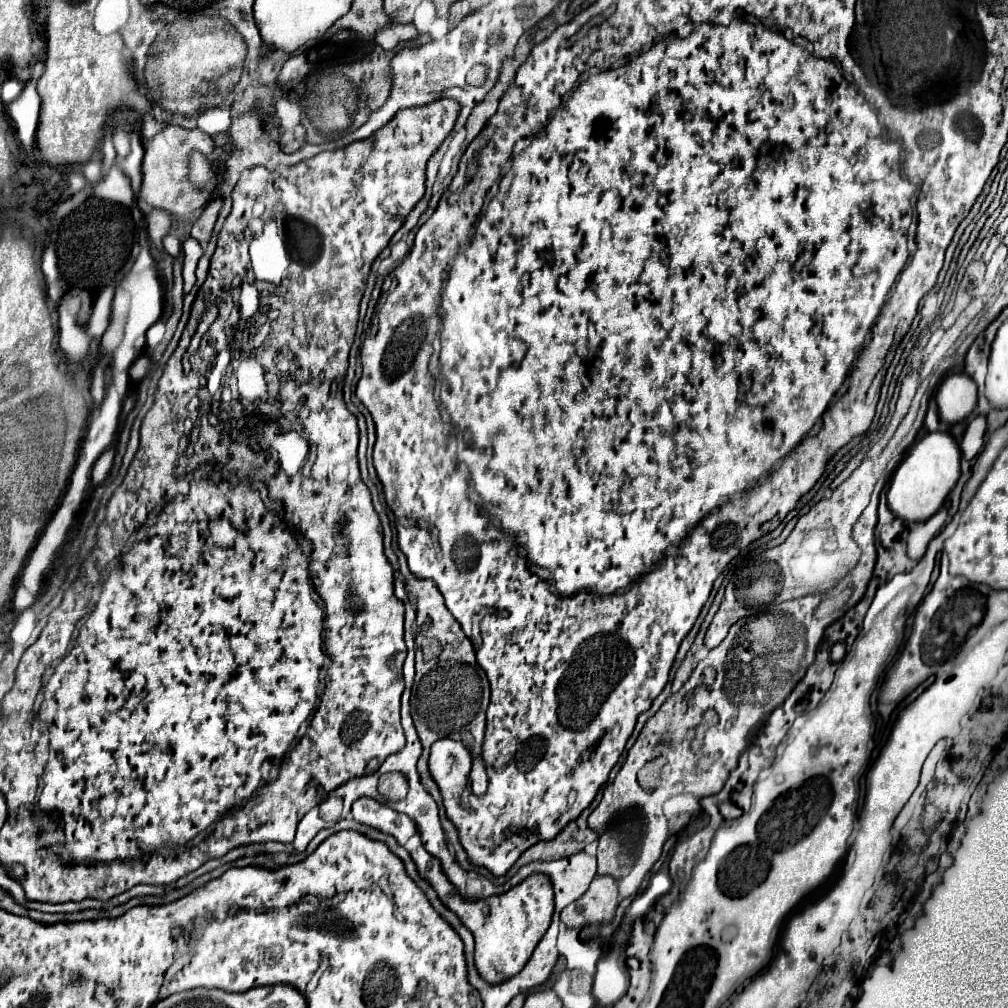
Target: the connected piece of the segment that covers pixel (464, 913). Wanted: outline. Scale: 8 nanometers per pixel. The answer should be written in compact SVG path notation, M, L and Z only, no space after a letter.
M418 848L412 854L412 860L418 868L418 874L432 884L438 898L472 932L476 942L474 964L480 978L488 984L500 984L516 976L522 970L522 966L530 960L536 944L540 942L540 938L544 936L552 920L554 906L552 906L552 886L548 886L548 878L544 874L534 874L504 894L482 898L482 900L462 900L462 896L444 876L442 866L434 856L430 856L424 848Z

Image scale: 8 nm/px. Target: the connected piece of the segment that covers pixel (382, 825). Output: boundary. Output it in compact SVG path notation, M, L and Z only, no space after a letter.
M360 798L352 804L352 816L356 822L370 826L382 834L390 834L398 844L404 844L410 836L416 834L414 822L390 806L384 806L372 798Z

